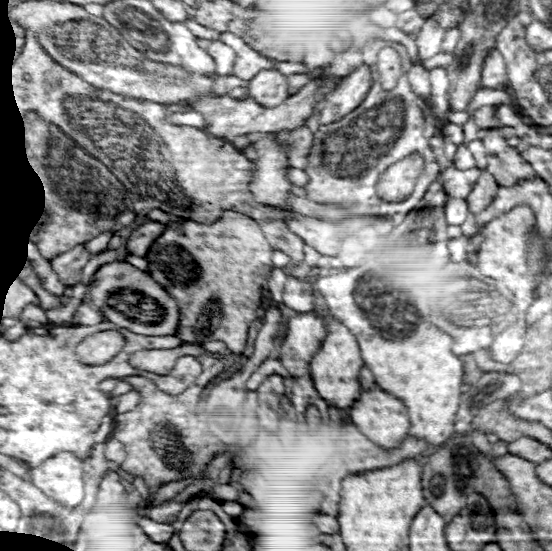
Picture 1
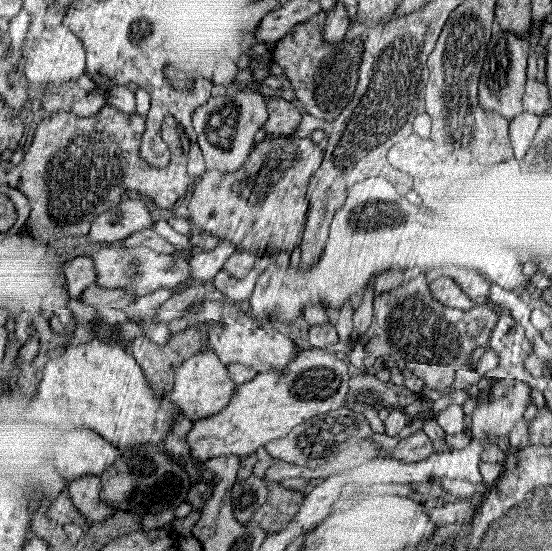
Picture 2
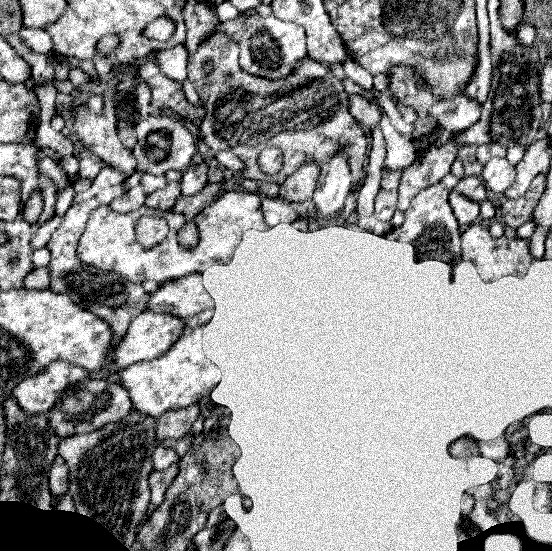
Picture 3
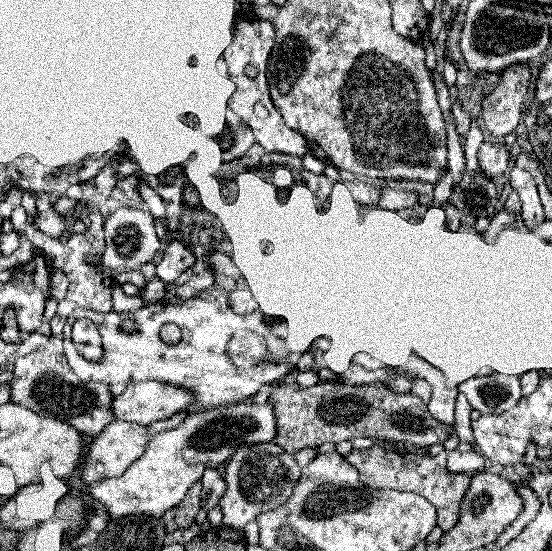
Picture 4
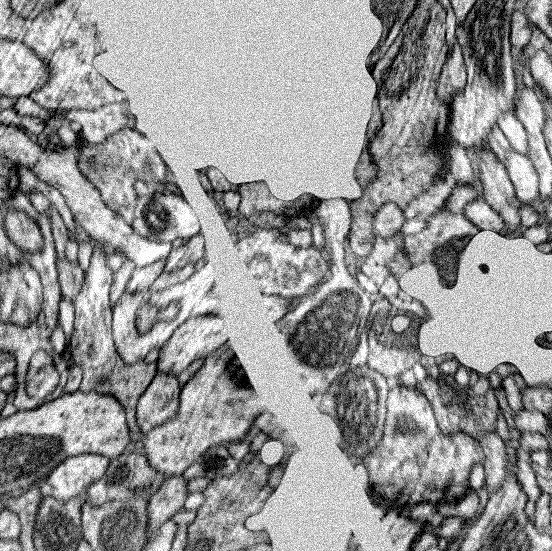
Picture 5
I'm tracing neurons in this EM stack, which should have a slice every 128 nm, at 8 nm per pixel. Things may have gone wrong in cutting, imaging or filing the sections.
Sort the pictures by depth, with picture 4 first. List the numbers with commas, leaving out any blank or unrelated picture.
4, 3, 5, 1, 2

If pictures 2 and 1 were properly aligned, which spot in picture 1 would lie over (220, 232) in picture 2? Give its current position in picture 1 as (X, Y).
(254, 333)

